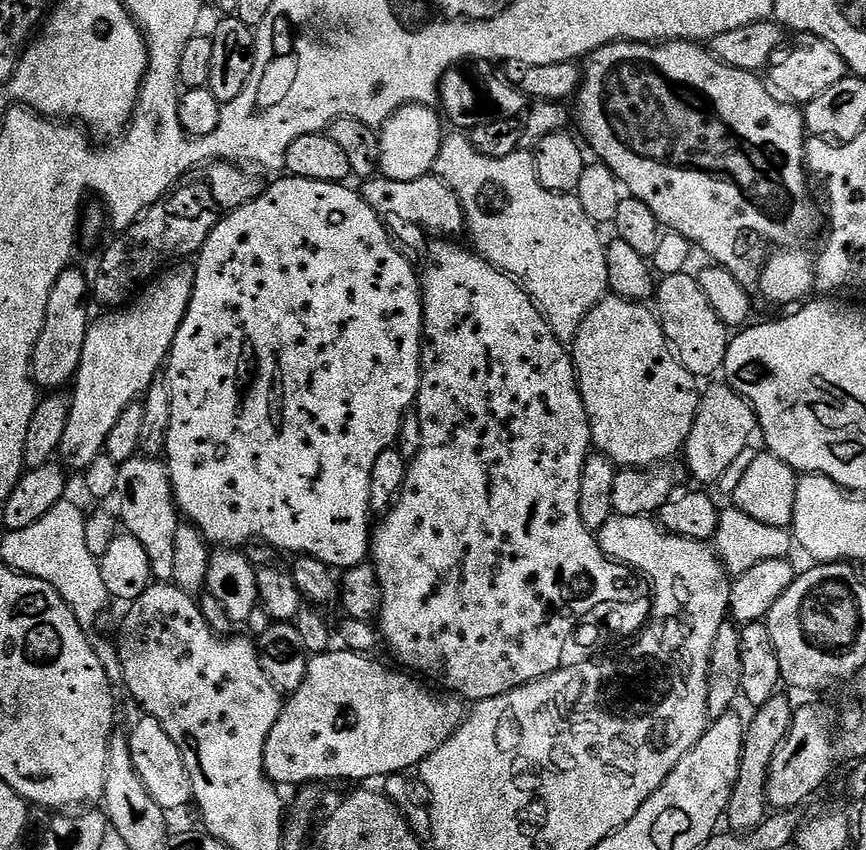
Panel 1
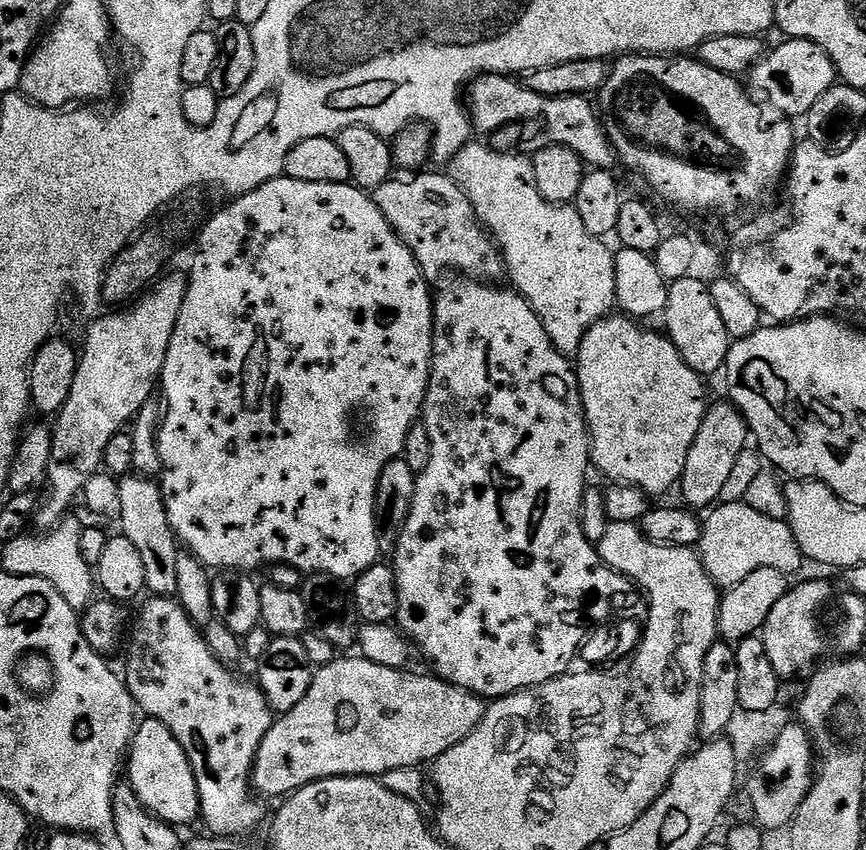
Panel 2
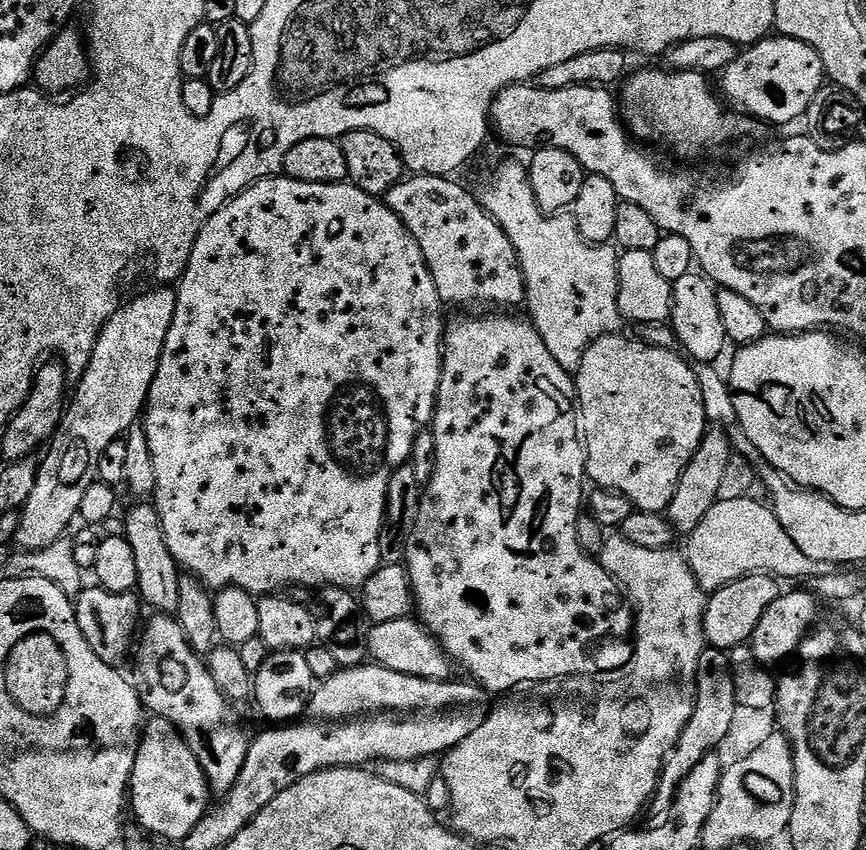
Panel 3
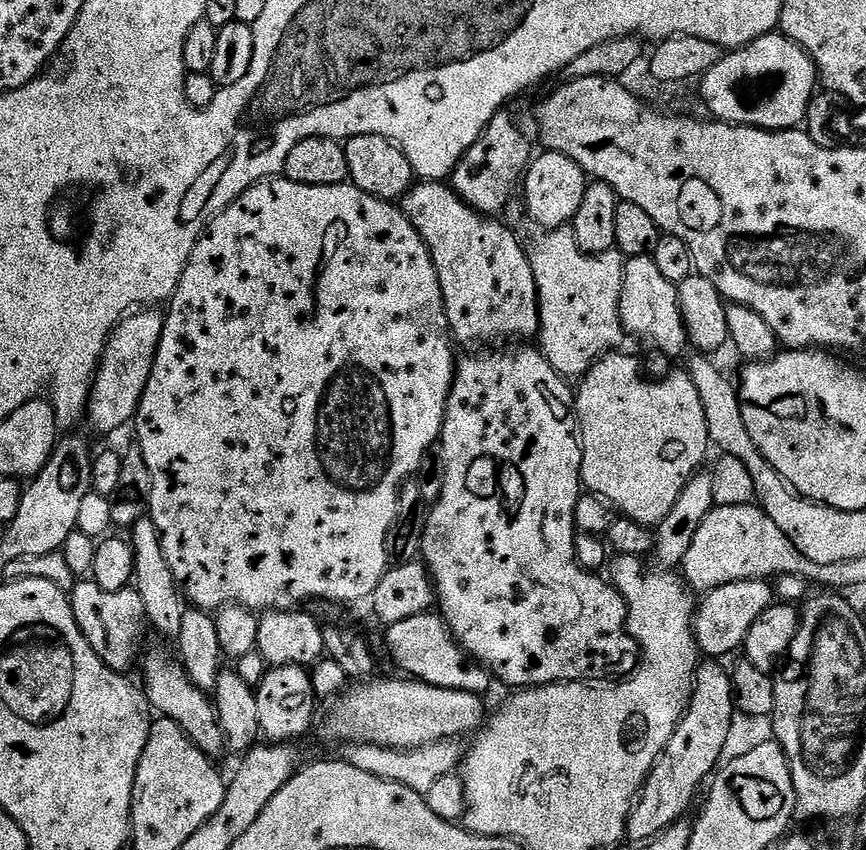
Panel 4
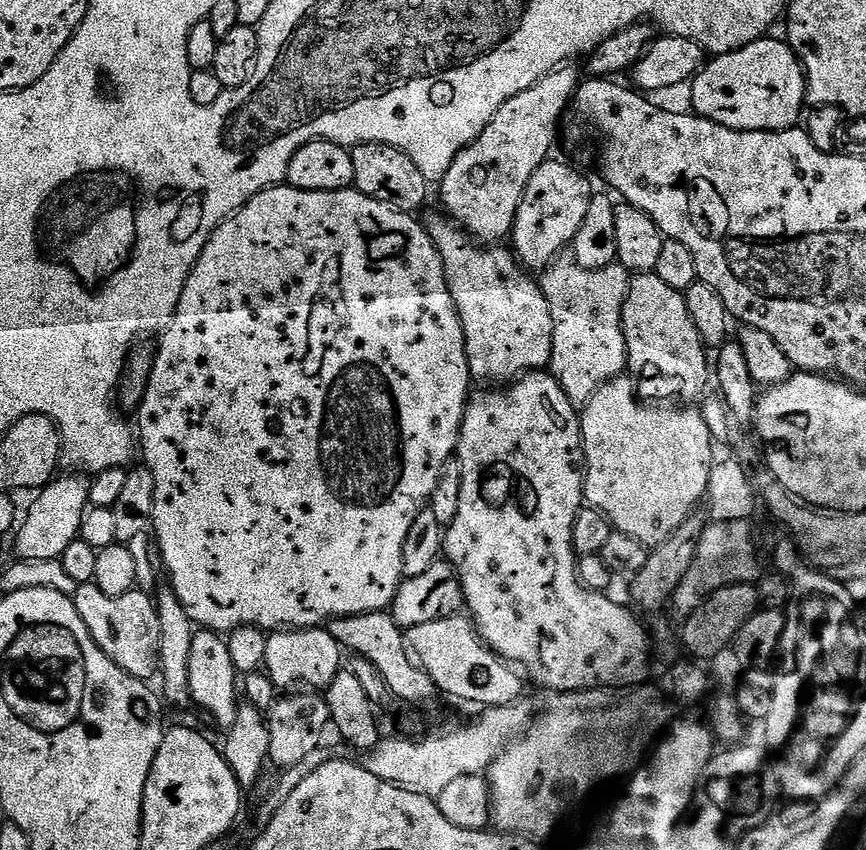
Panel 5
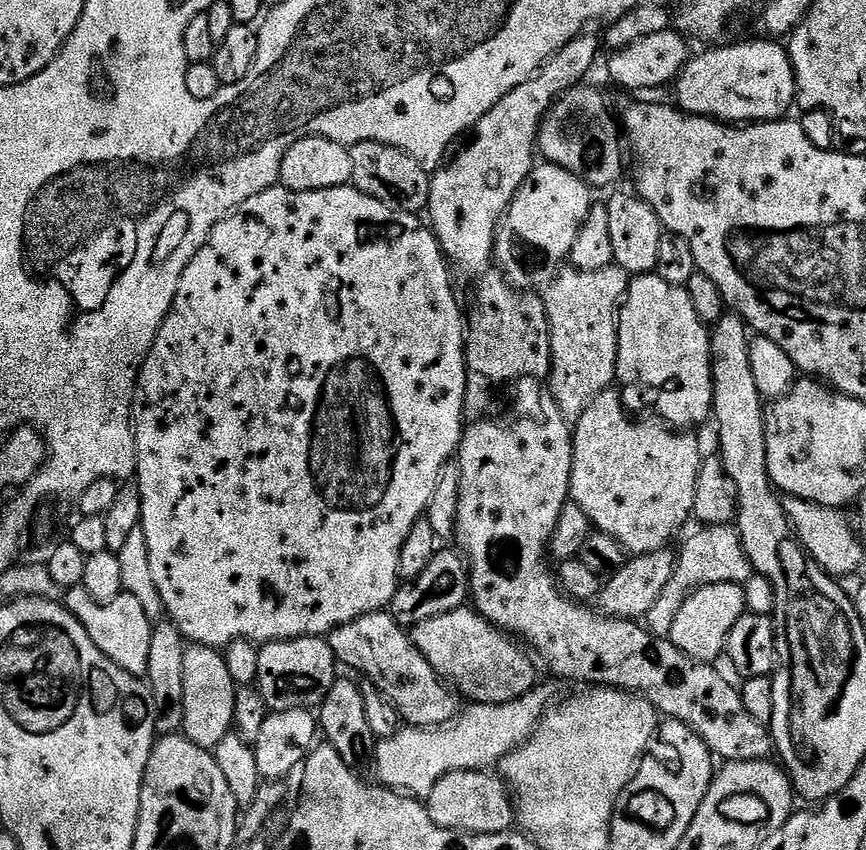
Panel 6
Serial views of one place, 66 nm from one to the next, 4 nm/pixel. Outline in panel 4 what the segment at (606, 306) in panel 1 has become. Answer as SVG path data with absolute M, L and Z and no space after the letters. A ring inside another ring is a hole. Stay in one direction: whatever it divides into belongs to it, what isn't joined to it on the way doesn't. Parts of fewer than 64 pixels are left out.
M620 350L613 351L611 354L605 354L593 364L592 368L579 381L578 391L574 396L574 415L578 425L578 439L580 448L584 451L582 458L582 466L580 467L580 478L583 487L587 489L591 495L600 497L601 500L607 502L621 517L633 520L639 524L647 524L649 526L658 526L666 518L666 514L670 514L670 510L674 510L674 502L678 502L678 498L682 494L682 490L688 484L690 477L695 476L701 471L704 455L710 449L710 441L708 438L708 427L706 426L706 410L702 410L702 398L698 398L698 390L694 386L692 377L683 371L676 372L673 376L668 376L665 380L644 380L644 376L640 373L640 364L632 356L623 356Z

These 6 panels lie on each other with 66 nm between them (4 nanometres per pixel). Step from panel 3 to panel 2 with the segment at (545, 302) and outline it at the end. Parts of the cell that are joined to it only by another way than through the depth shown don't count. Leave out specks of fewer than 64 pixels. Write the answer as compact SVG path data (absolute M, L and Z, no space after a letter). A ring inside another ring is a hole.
M469 142L454 154L450 162L452 181L470 198L476 217L484 225L489 237L504 255L504 266L511 287L528 299L528 304L538 314L550 342L563 356L575 357L582 346L582 338L590 326L603 320L617 307L616 258L603 239L590 230L578 218L578 210L572 204L551 204L544 200L536 185L534 166L527 155L511 156L508 152L491 152L484 144Z

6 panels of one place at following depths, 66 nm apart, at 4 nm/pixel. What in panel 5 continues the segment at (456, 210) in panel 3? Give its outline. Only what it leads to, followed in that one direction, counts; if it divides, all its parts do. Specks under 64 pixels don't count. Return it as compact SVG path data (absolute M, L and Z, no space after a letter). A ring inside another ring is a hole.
M439 215L427 221L426 227L444 263L446 286L462 326L471 379L508 382L526 371L547 369L552 356L552 319L539 283L528 277L531 275L507 247L476 249L477 241L459 224L447 215Z

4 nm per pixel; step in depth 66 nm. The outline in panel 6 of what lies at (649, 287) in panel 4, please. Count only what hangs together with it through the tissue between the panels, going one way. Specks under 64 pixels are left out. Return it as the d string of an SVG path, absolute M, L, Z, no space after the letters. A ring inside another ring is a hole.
M645 274L637 276L628 285L628 295L624 297L620 311L618 313L618 354L616 355L616 380L619 387L624 388L649 388L650 391L656 392L656 412L665 425L671 426L676 430L692 430L695 424L700 424L704 419L713 415L712 410L712 355L710 354L710 335L709 329L703 320L698 318L698 310L694 310L694 302L690 302L690 294L687 287L671 284L666 282L660 276L655 274Z

